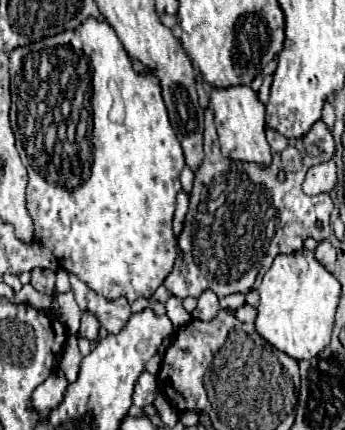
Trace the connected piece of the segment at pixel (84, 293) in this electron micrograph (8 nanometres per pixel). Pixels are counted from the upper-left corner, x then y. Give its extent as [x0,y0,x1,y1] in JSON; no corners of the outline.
[70,274,132,334]

